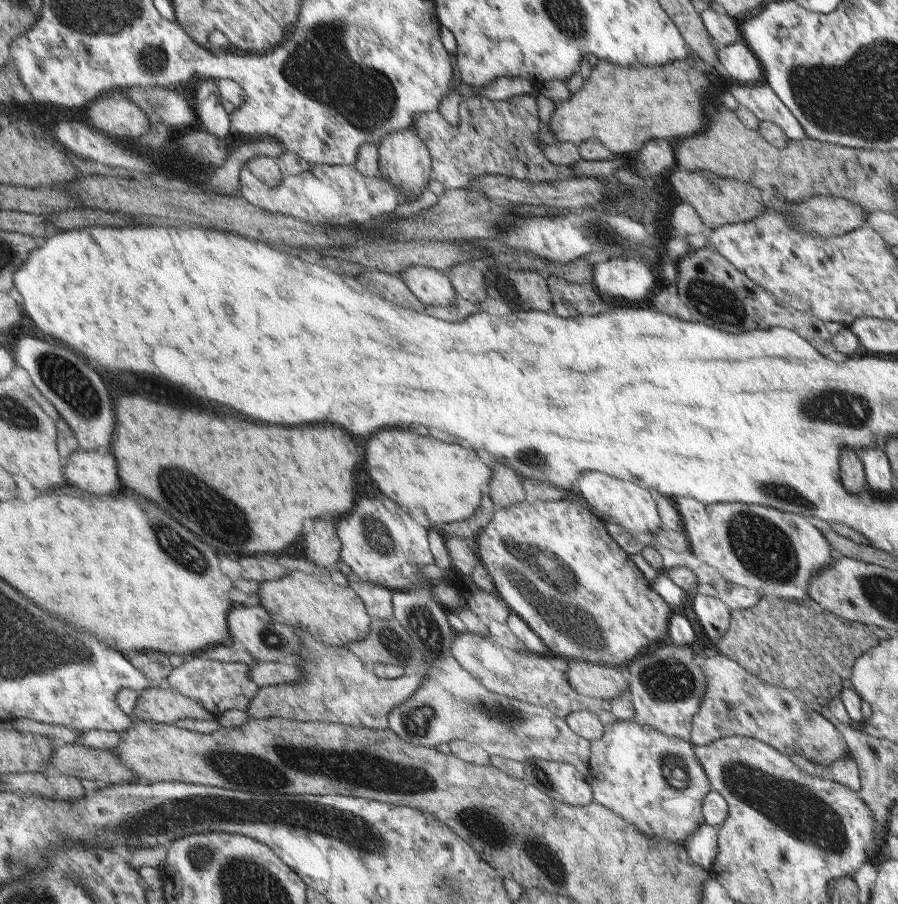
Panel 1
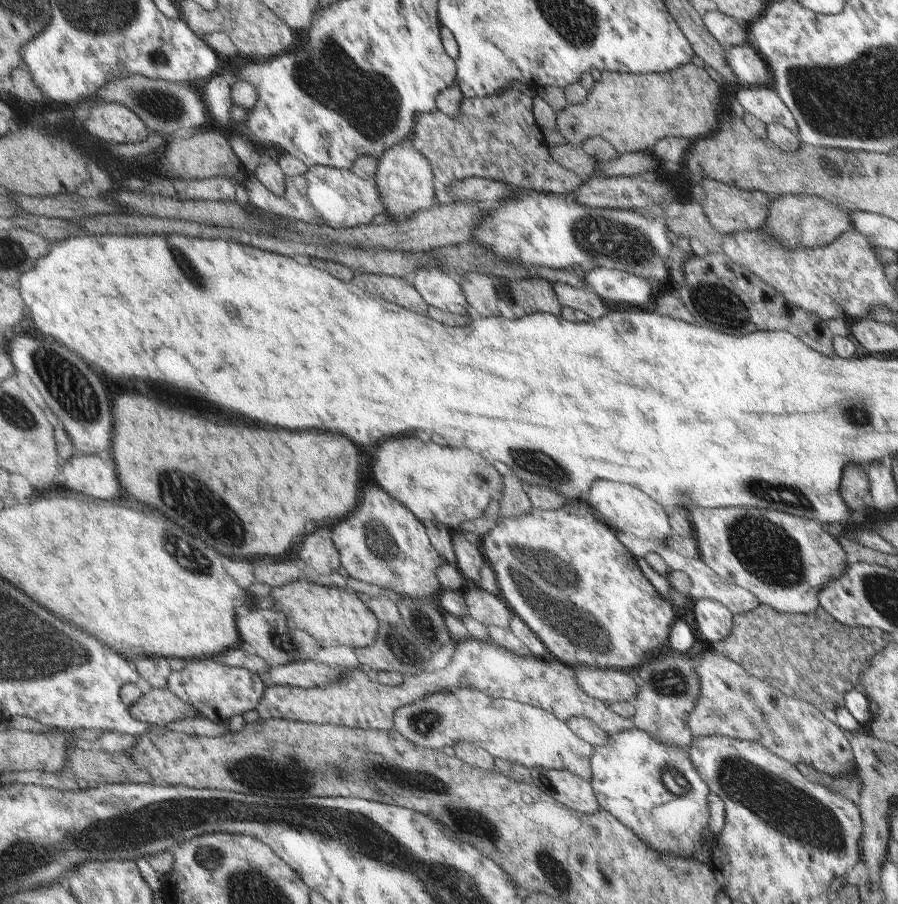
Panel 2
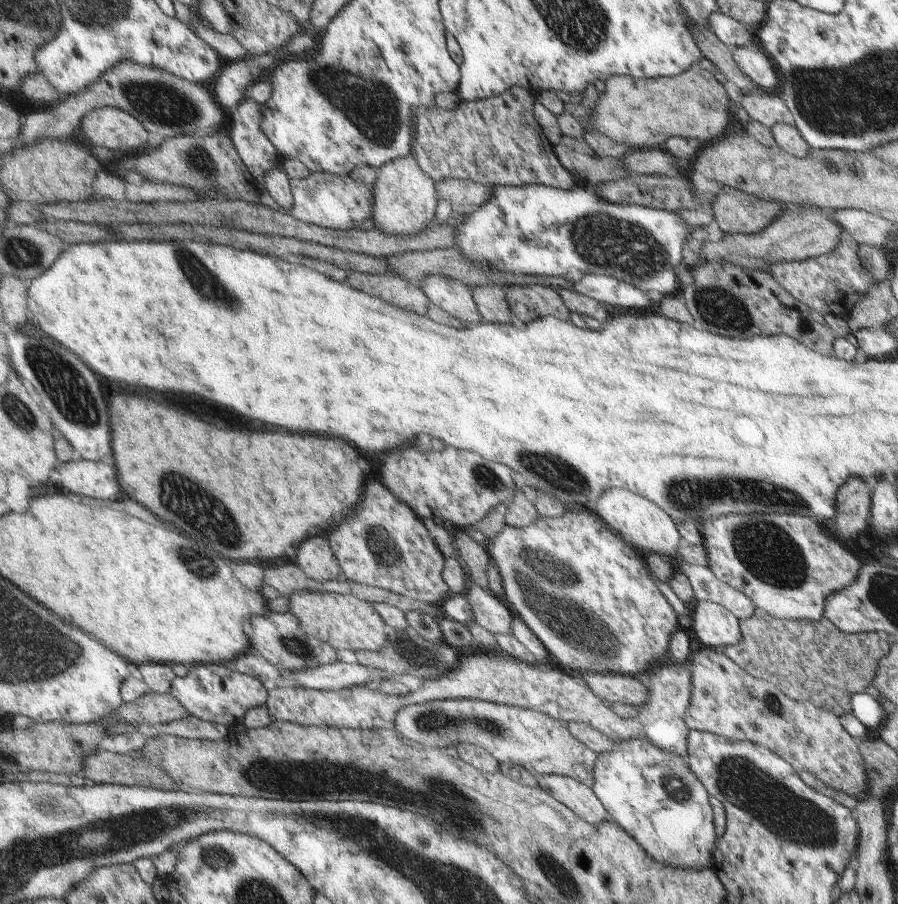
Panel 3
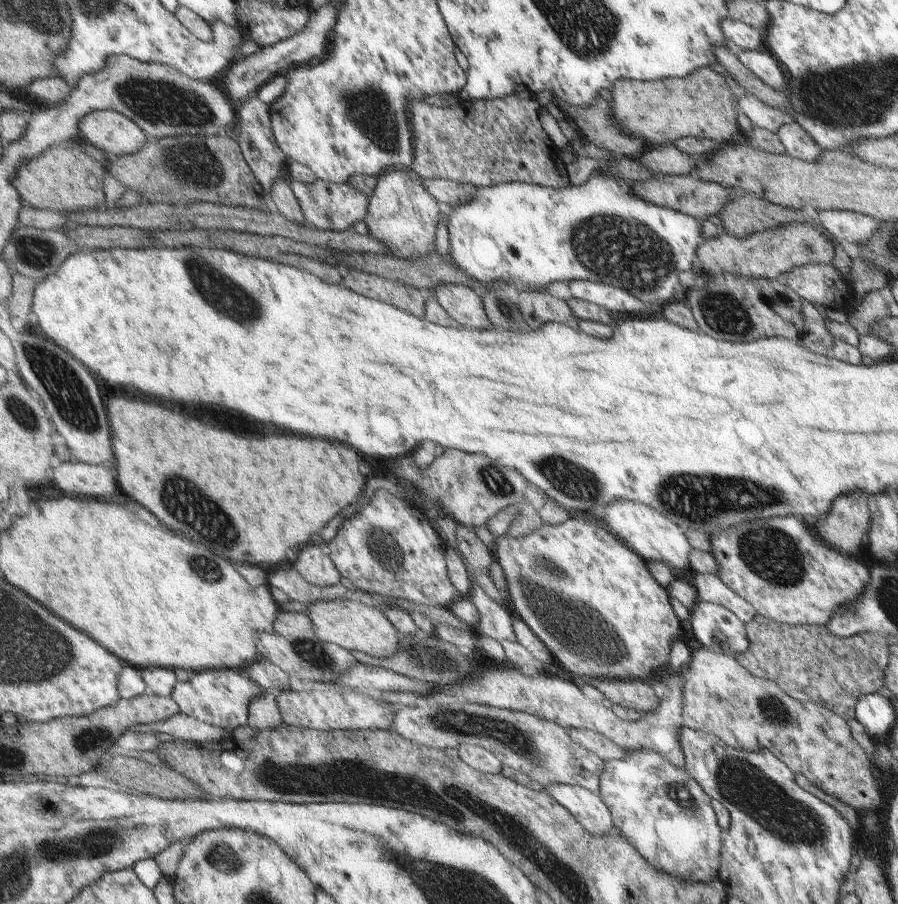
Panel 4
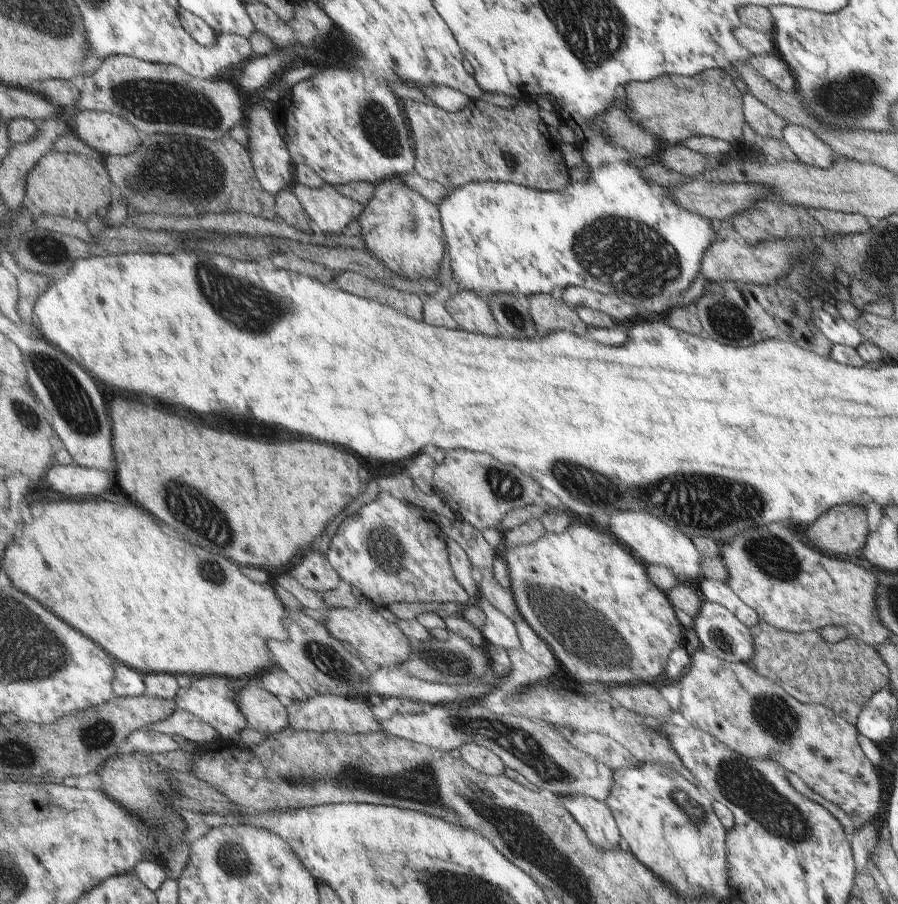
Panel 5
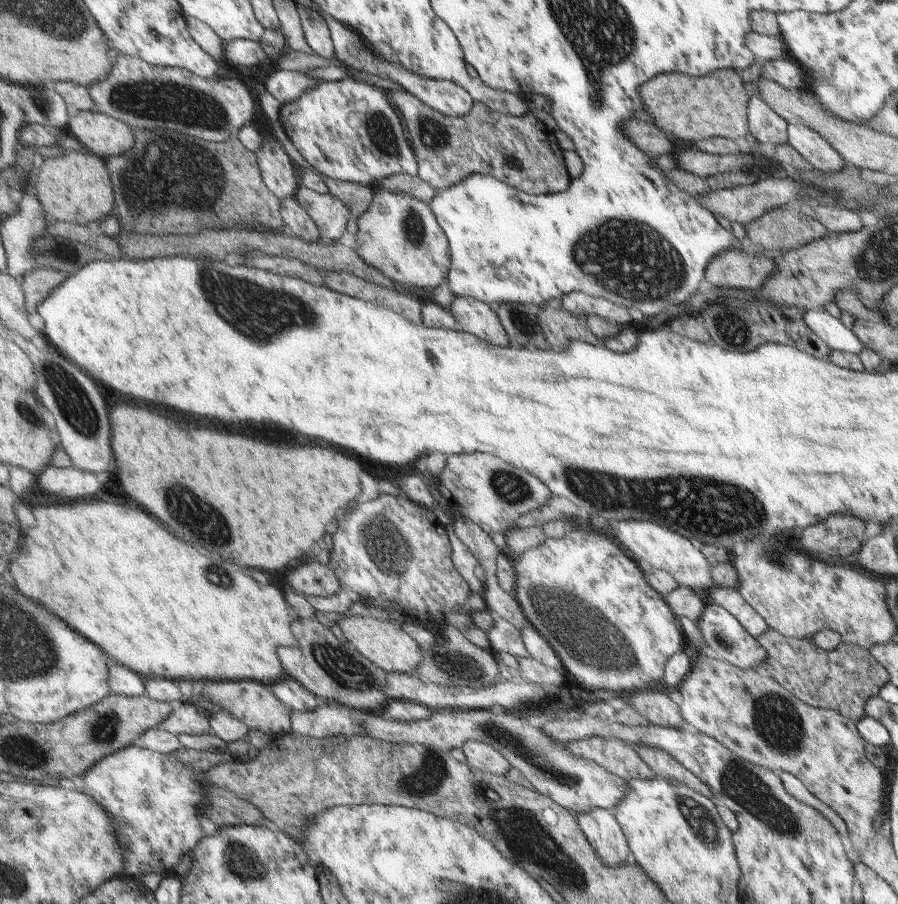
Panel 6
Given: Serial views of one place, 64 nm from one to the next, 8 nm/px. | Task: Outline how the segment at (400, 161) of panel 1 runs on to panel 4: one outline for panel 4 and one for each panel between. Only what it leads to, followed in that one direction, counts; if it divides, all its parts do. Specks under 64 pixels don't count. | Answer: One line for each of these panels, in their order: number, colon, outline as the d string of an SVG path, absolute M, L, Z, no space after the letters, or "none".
2: M411 138L387 148L379 156L377 176L373 180L383 190L383 196L385 196L385 202L387 202L385 212L391 214L391 218L395 222L401 222L401 220L409 218L411 214L415 214L419 210L429 210L433 206L433 202L431 202L431 198L433 198L431 172L433 172L433 168L429 168L429 160L423 156L423 152L419 152L415 148Z
3: M413 154L395 158L381 168L377 168L377 178L373 186L373 222L379 230L393 236L409 236L419 232L425 224L433 222L433 210L437 194L433 188L433 178L421 168Z
4: M391 166L383 174L377 176L375 190L369 198L369 214L363 222L369 228L371 236L377 236L385 246L393 252L391 256L419 256L423 252L431 252L433 248L433 230L441 208L435 204L435 196L427 188L427 180L419 176L411 166Z

